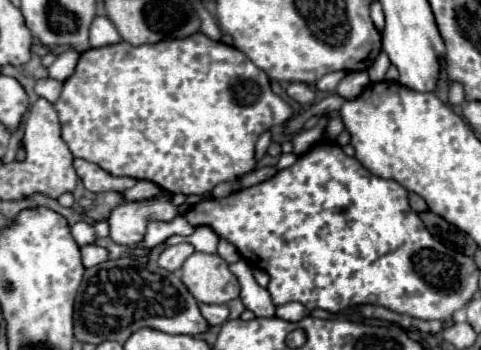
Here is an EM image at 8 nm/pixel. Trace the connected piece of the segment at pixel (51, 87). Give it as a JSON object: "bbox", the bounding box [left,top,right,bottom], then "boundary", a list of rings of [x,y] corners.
{"bbox":[34,78,61,103],"boundary":[[[52,78],[40,79],[34,90],[39,97],[55,103],[59,99],[59,95],[61,95],[61,83]]]}

